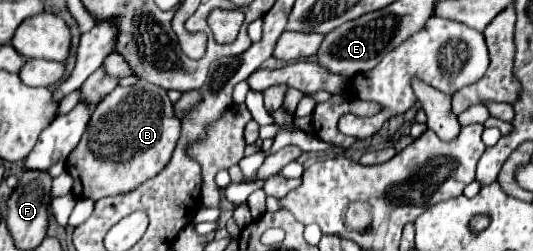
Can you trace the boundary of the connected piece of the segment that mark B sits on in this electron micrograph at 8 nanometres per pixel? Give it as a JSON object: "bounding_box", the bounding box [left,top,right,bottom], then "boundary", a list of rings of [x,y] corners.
{"bounding_box":[66,80,180,200],"boundary":[[[144,80],[134,86],[118,86],[98,104],[82,142],[66,160],[66,170],[74,178],[74,196],[100,200],[138,188],[166,166],[178,136],[180,120],[166,90]]]}

